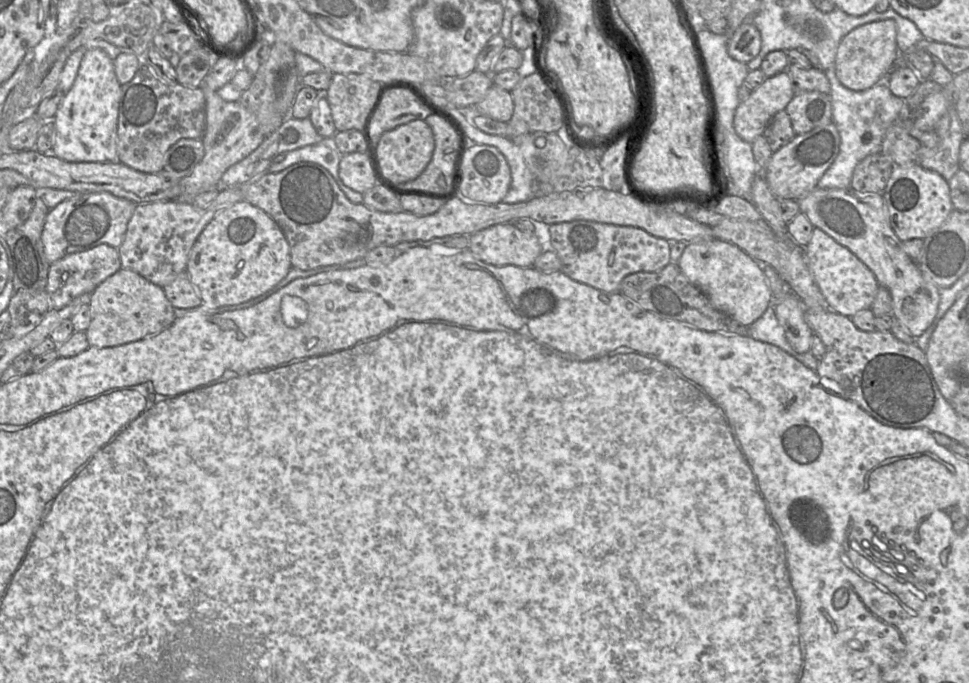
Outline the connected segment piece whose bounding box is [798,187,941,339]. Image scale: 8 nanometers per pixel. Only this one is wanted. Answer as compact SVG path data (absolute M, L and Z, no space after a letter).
M852 187L816 188L798 202L801 213L808 217L814 227L820 228L837 243L849 249L873 272L878 284L891 294L892 315L914 339L920 337L937 314L941 289L926 279L916 262L904 252L903 242L889 224L883 193L860 194Z

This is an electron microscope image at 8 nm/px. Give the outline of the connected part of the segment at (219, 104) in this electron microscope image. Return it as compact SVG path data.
M201 86L206 100L206 128L202 137L204 157L189 176L179 181L178 201L192 204L198 195L220 187L223 174L228 168L250 155L264 139L277 130L283 117L277 112L251 112L237 102L223 100L215 90Z

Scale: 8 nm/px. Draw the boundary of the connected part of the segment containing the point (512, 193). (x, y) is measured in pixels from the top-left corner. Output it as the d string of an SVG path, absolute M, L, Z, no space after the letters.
M450 106L441 107L449 112L453 120L465 131L471 143L496 147L506 158L511 170L511 184L502 202L514 204L533 198L533 174L526 165L521 150L511 138L484 133L475 127L463 113Z

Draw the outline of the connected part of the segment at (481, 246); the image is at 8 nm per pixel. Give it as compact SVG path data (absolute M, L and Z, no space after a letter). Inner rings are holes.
M511 223L493 225L469 236L469 250L481 261L494 266L533 267L542 253L535 233L525 233Z

